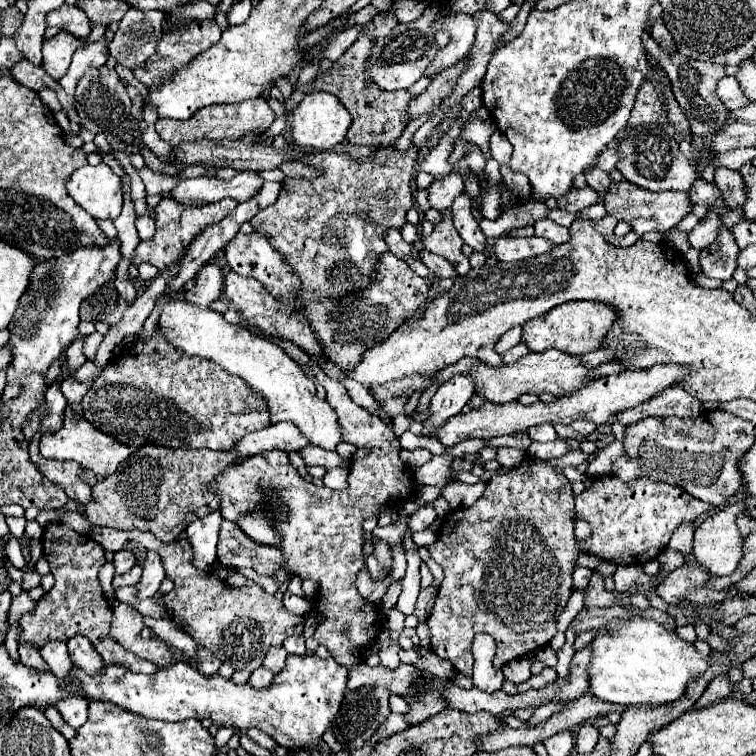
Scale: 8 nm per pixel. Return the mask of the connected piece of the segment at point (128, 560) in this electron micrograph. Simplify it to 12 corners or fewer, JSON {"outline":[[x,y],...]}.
{"outline":[[130,550],[114,554],[116,574],[126,574],[136,564]]}

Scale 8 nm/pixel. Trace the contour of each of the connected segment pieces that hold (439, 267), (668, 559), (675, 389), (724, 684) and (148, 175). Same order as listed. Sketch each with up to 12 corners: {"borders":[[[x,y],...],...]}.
{"borders":[[[428,252],[420,256],[436,278],[458,278],[454,266],[446,258]],[[666,548],[658,554],[662,572],[670,574],[684,564],[684,554]],[[670,386],[616,420],[630,426],[648,416],[696,418],[700,400]],[[728,676],[714,678],[694,708],[706,708],[730,694]],[[138,170],[146,194],[166,194],[180,176],[166,176],[150,170]]]}

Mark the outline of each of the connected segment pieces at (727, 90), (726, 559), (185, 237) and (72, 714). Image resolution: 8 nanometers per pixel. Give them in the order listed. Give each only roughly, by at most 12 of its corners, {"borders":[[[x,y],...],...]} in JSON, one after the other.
{"borders":[[[724,76],[716,94],[726,110],[748,106],[734,76]],[[742,502],[720,508],[694,530],[692,554],[714,576],[742,558],[736,516]],[[238,202],[202,208],[156,206],[156,234],[136,246],[132,264],[176,266],[188,244],[228,216]],[[68,696],[56,708],[74,730],[88,718],[88,700]]]}

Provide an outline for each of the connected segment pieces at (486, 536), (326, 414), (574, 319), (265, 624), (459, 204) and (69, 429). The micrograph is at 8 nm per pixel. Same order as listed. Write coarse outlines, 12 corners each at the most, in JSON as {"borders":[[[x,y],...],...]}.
{"borders":[[[526,456],[452,510],[430,650],[472,676],[544,648],[580,554],[574,492]],[[184,300],[158,328],[264,394],[272,422],[294,422],[336,450],[334,408],[274,342]],[[566,302],[522,326],[532,352],[584,354],[616,322],[610,306]],[[126,536],[160,554],[170,616],[234,670],[302,634],[280,592],[224,566],[188,540]],[[462,194],[452,204],[454,226],[462,240],[482,252],[482,234],[470,208]],[[74,416],[40,438],[44,458],[110,476],[138,448]]]}

